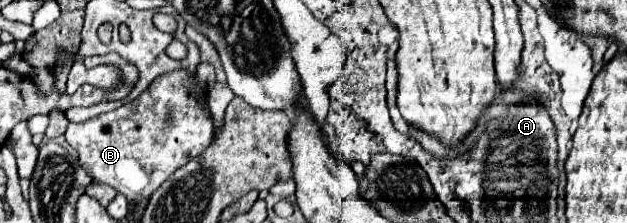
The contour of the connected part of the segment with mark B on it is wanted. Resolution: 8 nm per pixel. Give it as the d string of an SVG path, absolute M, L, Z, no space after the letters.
M173 71L169 75L163 75L151 83L151 87L135 101L121 105L119 109L111 113L97 115L85 123L69 123L65 131L67 143L77 151L81 167L99 183L107 183L119 193L127 197L131 205L145 207L147 199L161 187L163 179L167 179L177 167L185 165L189 159L201 155L211 145L211 133L213 125L211 119L207 119L207 111L187 93L189 75L183 71Z

